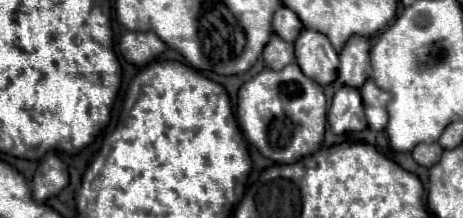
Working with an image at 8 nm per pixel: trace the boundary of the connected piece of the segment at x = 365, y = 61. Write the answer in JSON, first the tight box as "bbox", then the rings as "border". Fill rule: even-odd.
{"bbox":[338,35,370,87],"border":[[[352,35],[346,47],[340,53],[340,71],[338,81],[348,87],[362,87],[364,81],[370,77],[370,43],[360,35]]]}

